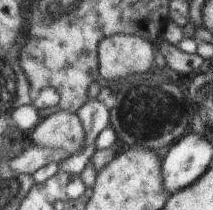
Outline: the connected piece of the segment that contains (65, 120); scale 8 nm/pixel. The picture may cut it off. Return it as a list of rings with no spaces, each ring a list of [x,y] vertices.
[[[60,111],[44,117],[30,133],[31,141],[39,147],[67,150],[75,156],[85,146],[85,128],[75,113]]]

